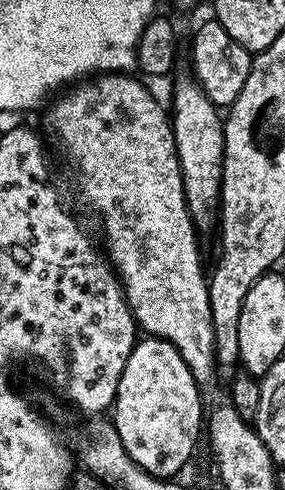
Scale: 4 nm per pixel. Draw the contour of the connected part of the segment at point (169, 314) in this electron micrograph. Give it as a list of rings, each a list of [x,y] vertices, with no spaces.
[[[106,73],[62,90],[48,104],[45,123],[57,138],[66,161],[78,171],[77,191],[82,201],[101,218],[101,227],[105,230],[104,250],[121,280],[129,312],[138,328],[146,336],[167,340],[179,357],[183,357],[196,383],[205,388],[212,385],[218,369],[213,360],[207,271],[201,268],[201,251],[197,248],[199,233],[185,200],[170,112],[157,104],[156,97],[140,83],[140,78],[133,77],[129,73]]]

